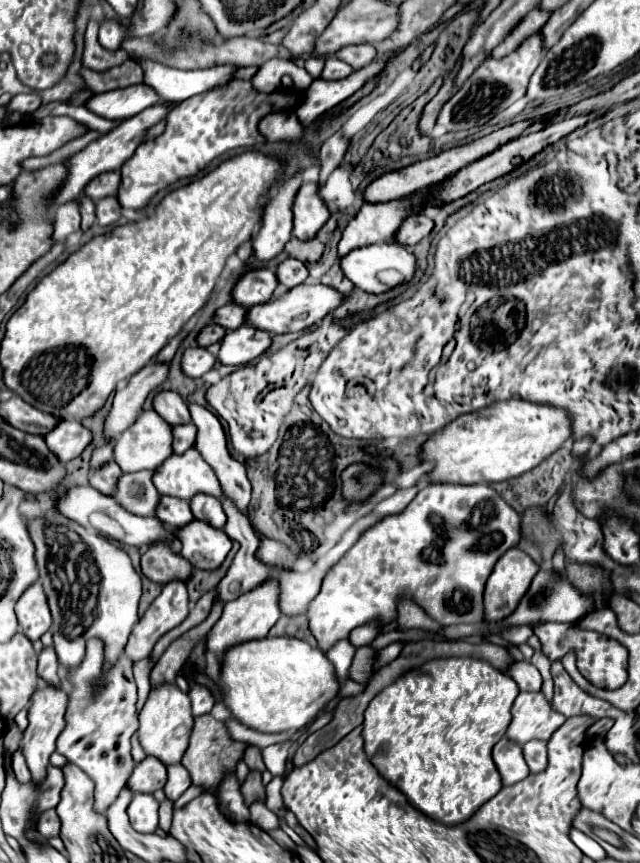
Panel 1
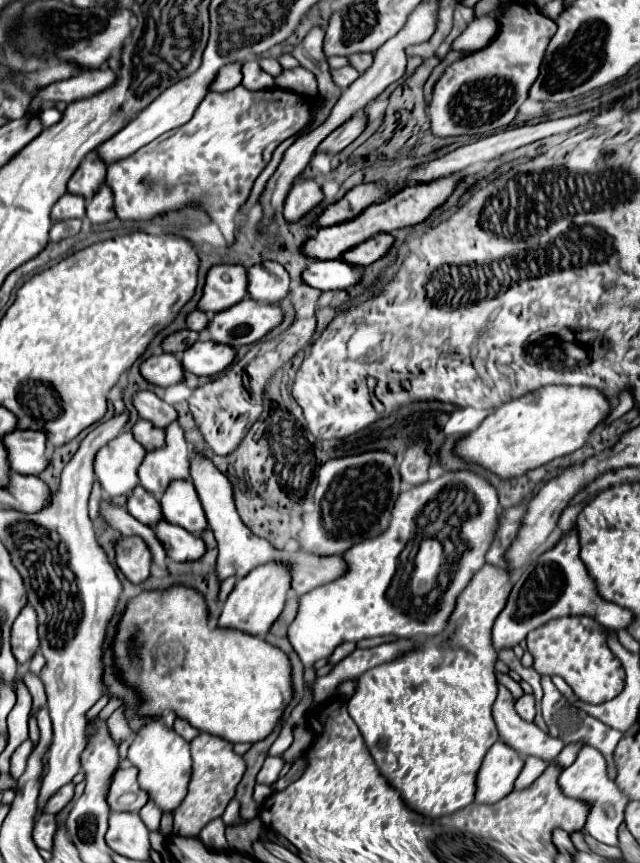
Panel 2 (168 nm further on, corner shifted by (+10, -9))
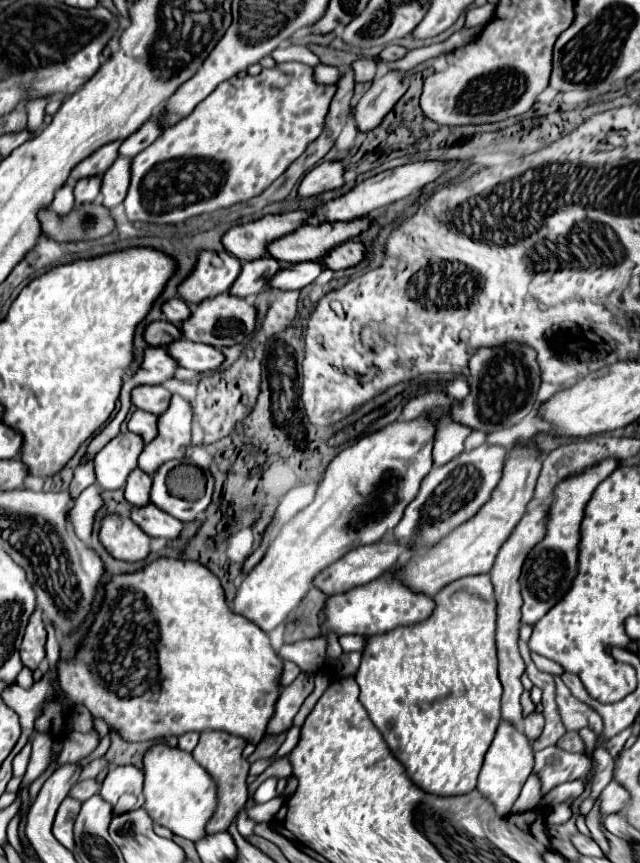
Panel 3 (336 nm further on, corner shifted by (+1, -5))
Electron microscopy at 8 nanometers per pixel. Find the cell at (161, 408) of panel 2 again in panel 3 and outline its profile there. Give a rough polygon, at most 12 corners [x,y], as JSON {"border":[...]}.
{"border":[[135,386],[131,402],[161,416],[171,404],[163,386]]}

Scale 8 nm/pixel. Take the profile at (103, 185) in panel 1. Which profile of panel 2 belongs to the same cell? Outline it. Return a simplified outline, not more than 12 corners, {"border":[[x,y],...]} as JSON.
{"border":[[90,152],[72,174],[68,192],[90,200],[106,176],[104,160]]}

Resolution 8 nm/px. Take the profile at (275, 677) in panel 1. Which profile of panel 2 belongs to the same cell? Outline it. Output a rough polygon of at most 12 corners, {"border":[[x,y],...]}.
{"border":[[188,586],[126,604],[112,642],[138,716],[232,744],[292,700],[280,648],[210,628]]}

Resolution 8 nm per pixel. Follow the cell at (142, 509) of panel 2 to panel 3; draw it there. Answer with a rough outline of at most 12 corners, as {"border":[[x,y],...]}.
{"border":[[135,468],[125,486],[131,506],[151,504],[151,476]]}

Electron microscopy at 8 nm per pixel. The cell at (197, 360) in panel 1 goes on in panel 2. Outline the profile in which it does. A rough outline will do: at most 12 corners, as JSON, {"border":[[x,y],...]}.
{"border":[[174,354],[150,356],[140,374],[156,386],[184,378]]}

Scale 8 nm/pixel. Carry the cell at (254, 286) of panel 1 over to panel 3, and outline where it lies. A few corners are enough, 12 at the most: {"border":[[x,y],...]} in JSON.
{"border":[[203,250],[193,274],[181,282],[187,304],[229,292],[241,260]]}

